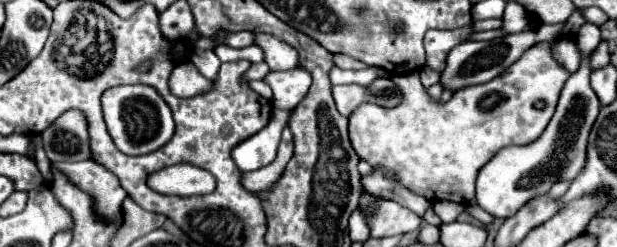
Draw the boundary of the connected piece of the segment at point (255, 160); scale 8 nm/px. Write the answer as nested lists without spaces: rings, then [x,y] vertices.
[[[274,109],[268,125],[262,131],[232,149],[232,159],[240,171],[254,171],[274,161],[282,129],[288,125],[290,115],[290,109]]]

